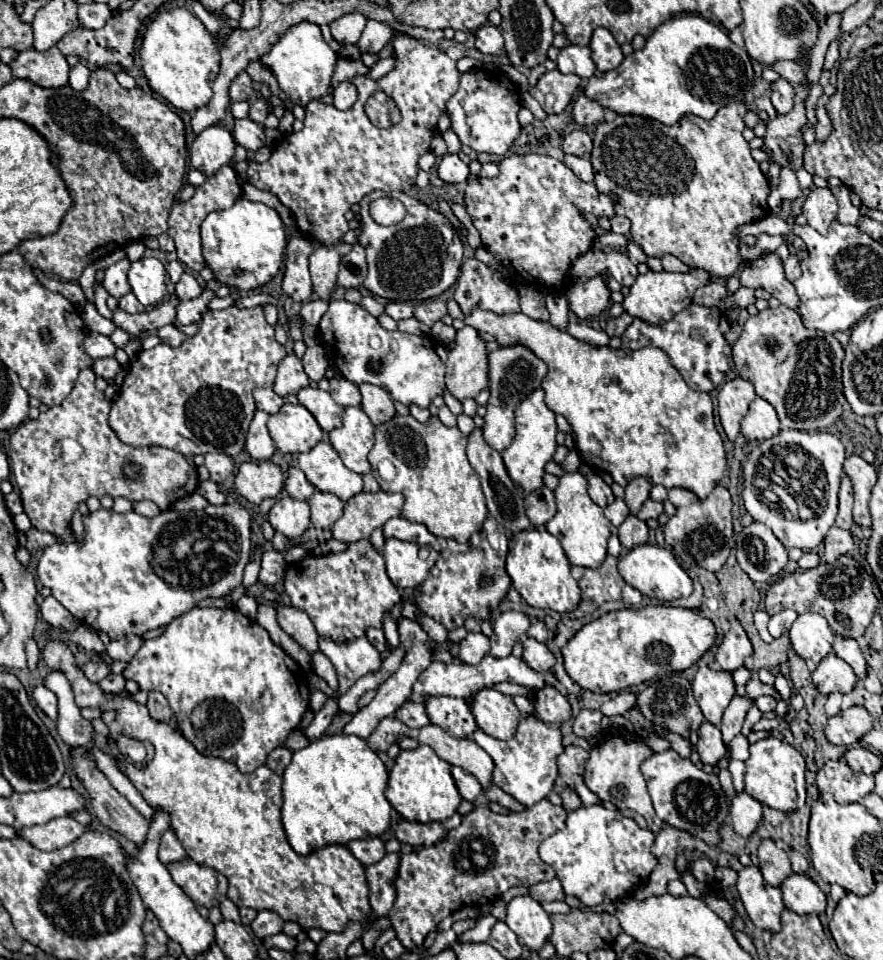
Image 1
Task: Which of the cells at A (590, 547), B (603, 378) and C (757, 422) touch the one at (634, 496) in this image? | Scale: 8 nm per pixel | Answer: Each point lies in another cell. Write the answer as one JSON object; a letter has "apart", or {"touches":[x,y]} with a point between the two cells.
{"A":"apart","B":{"touches":[638,476]},"C":"apart"}

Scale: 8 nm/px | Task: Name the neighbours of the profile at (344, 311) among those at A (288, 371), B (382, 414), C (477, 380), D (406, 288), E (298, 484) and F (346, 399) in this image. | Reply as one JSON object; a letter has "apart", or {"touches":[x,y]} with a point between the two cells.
{"A":"apart","B":{"touches":[380,387]},"C":{"touches":[445,373]},"D":"apart","E":"apart","F":{"touches":[349,380]}}

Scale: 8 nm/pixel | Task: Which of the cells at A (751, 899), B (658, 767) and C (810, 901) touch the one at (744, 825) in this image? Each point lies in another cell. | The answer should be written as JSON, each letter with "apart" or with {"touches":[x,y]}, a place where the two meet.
{"A":"apart","B":{"touches":[729,810]},"C":"apart"}

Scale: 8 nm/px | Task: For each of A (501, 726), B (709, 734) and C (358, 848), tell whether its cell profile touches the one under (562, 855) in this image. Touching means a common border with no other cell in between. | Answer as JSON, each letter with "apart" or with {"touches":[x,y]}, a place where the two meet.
{"A":"apart","B":"apart","C":"apart"}

